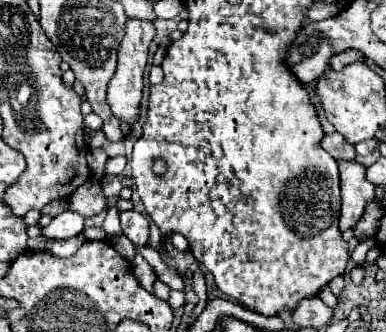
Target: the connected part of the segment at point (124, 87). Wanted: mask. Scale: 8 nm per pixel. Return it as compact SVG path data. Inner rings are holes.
M127 19L125 37L119 45L119 55L117 55L117 71L107 89L107 103L113 115L131 127L137 123L137 117L139 117L139 107L143 99L143 69L147 63L147 51L149 51L149 43L153 37L155 37L155 27L151 21Z

